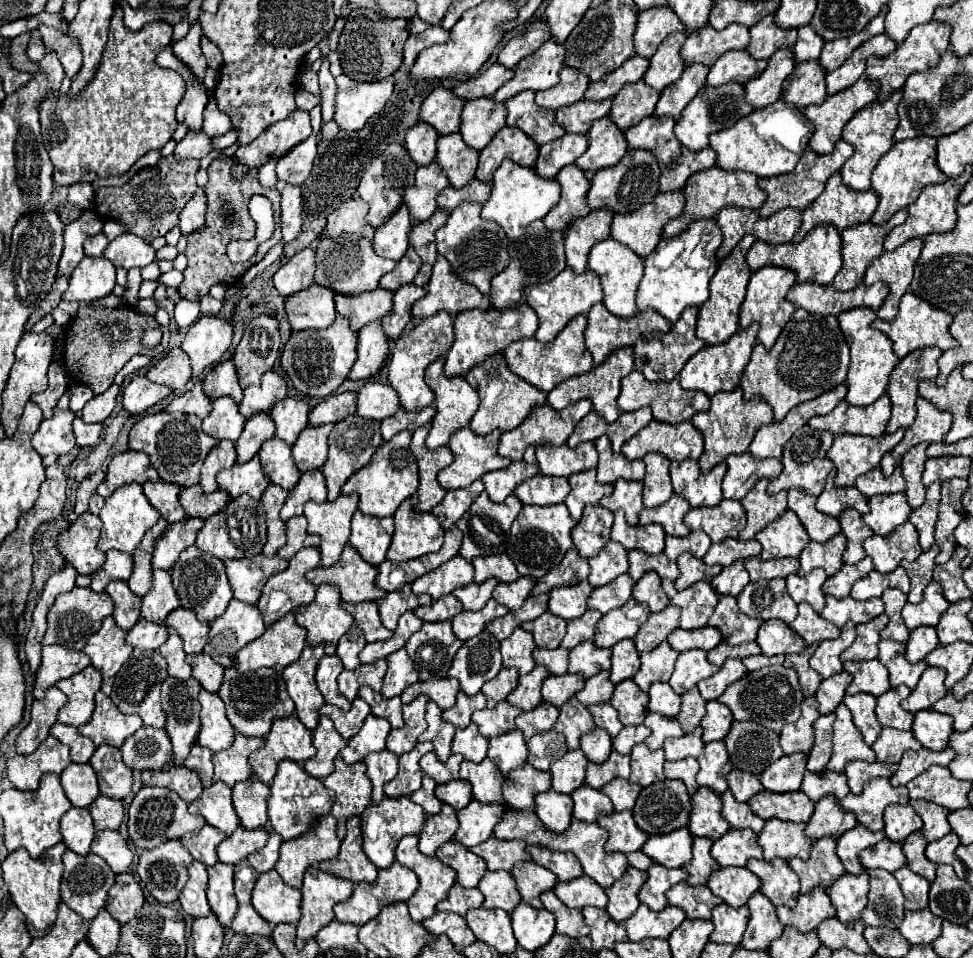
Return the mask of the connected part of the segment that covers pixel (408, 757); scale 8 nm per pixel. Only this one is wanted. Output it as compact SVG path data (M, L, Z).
M417 743L413 751L405 753L399 757L399 773L395 779L391 779L385 785L385 795L387 797L401 797L401 795L411 795L413 791L417 791L421 787L421 777L423 771L419 767L419 759L429 753L433 749L433 745L427 743Z

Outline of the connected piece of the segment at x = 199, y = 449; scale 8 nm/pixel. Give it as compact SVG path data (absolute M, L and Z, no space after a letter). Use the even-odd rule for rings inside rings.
M155 413L155 415L145 415L139 423L133 425L129 433L129 447L133 451L143 451L151 457L153 467L161 475L163 481L177 483L181 487L191 487L199 483L199 473L203 467L205 457L209 451L219 443L219 439L207 435L201 429L201 419L195 415L185 415L185 413Z

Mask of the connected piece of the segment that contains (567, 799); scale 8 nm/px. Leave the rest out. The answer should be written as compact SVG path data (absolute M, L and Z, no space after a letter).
M549 789L549 793L537 793L535 813L549 831L563 833L565 827L571 823L573 799L571 795L559 795L553 789Z

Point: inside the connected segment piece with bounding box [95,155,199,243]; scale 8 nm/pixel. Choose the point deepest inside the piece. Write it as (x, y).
(155, 196)

